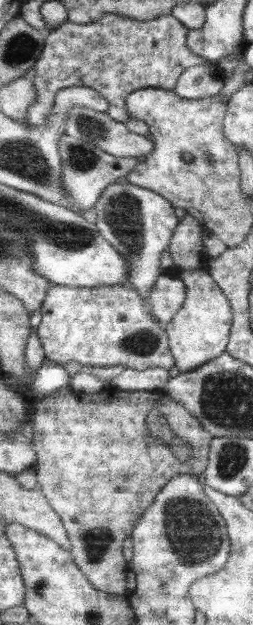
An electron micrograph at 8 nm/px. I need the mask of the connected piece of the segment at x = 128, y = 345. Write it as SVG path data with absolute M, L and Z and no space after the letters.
M51 284L47 297L43 300L40 314L42 318L36 327L36 333L44 347L45 357L54 364L65 367L69 363L77 363L79 368L123 364L127 368L139 371L162 367L169 372L176 372L175 360L168 344L168 335L164 325L155 320L140 294L129 285L77 288Z

